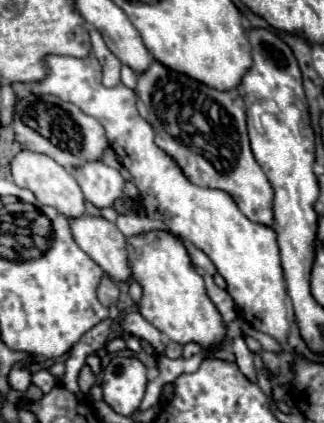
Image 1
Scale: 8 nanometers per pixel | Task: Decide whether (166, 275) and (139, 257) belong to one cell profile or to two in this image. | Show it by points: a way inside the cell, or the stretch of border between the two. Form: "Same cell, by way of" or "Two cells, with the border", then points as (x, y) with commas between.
Same cell, by way of (154, 262)

